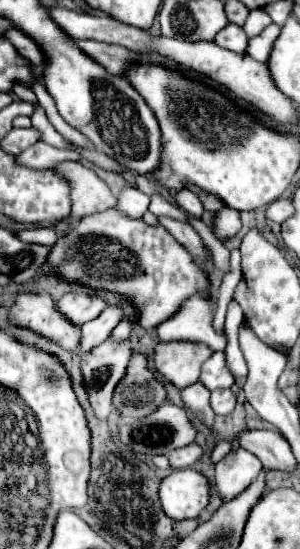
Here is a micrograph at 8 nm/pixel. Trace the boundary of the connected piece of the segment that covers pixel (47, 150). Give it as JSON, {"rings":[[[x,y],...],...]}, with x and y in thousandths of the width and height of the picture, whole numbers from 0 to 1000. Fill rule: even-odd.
{"rings":[[[127,257],[107,268],[87,271],[53,288],[63,301],[110,308],[170,306],[200,293],[267,293],[267,282],[240,273],[203,273],[143,257]]]}

